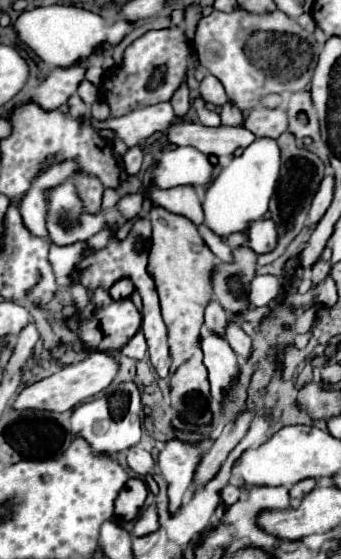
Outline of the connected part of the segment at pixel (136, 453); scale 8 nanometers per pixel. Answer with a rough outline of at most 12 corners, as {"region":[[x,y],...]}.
{"region":[[139,446],[127,450],[127,464],[139,476],[151,474],[151,454]]}

